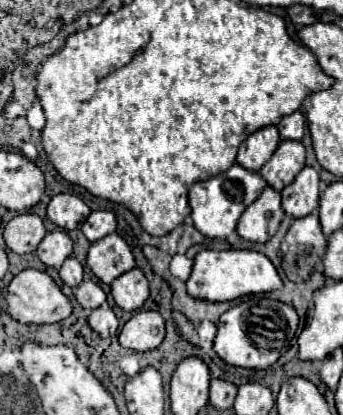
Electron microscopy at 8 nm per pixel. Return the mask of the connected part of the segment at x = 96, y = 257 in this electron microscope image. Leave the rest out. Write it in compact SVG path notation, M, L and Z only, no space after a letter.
M108 234L92 244L86 264L104 284L110 284L112 280L136 266L128 244L118 234Z

